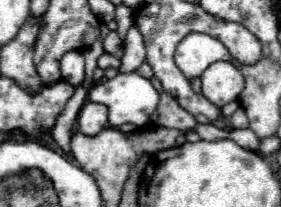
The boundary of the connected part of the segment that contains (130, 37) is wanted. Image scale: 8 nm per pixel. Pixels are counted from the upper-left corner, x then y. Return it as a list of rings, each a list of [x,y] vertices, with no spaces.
[[[132,26],[126,34],[126,40],[124,40],[124,56],[120,58],[120,72],[136,72],[142,62],[146,58],[146,48],[144,48],[144,42],[142,42],[142,34],[138,32],[136,26]]]

